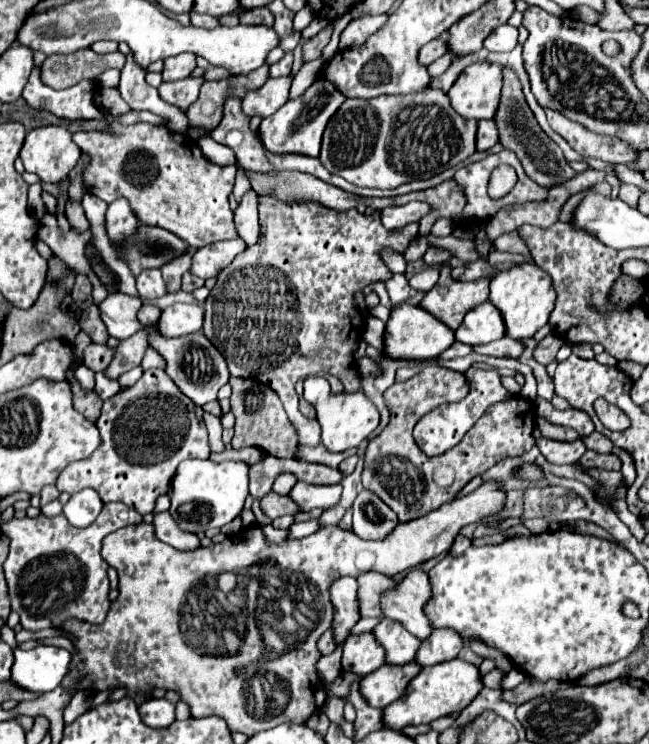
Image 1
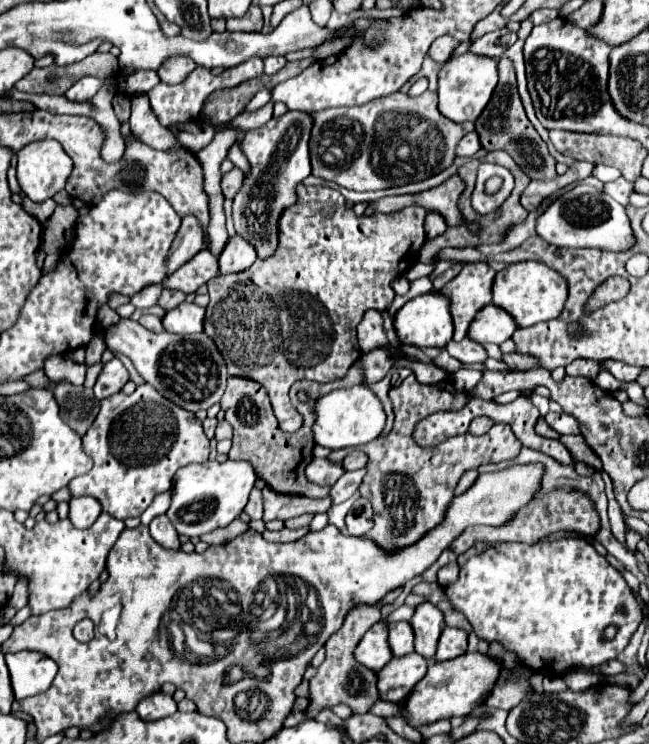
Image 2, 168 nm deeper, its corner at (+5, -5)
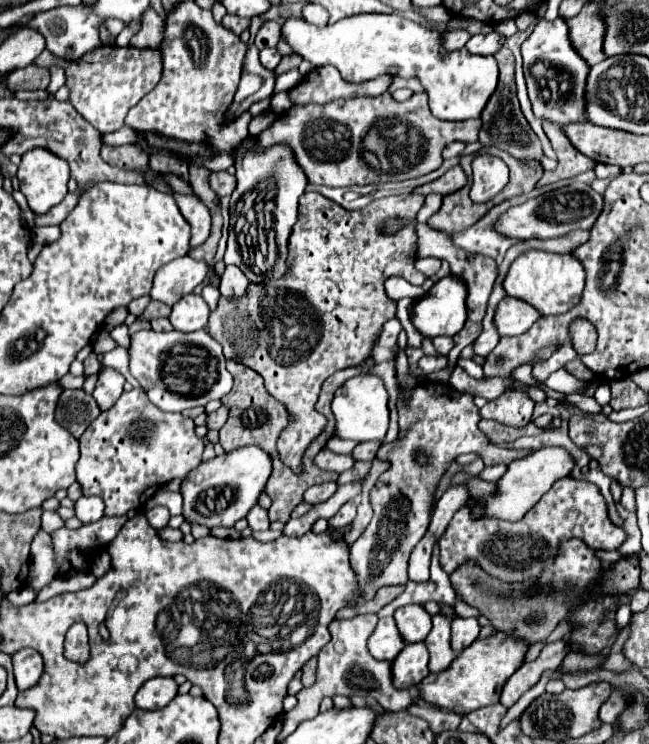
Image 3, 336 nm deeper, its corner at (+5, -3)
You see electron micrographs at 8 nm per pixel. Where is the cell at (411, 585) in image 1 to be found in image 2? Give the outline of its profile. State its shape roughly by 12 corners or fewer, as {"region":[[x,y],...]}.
{"region":[[424,601],[410,619],[416,651],[428,661],[444,625],[442,611]]}

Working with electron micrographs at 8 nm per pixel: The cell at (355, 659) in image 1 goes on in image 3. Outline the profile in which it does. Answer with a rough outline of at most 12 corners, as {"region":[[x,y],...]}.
{"region":[[392,617],[378,621],[368,639],[372,657],[394,661],[404,649]]}

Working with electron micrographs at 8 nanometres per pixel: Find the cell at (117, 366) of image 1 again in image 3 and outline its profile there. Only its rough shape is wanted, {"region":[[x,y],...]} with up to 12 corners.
{"region":[[114,369],[100,371],[92,393],[100,411],[122,395],[124,377]]}

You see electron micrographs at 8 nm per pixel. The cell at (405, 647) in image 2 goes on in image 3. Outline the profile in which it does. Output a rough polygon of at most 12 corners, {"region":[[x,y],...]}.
{"region":[[416,603],[396,609],[406,643],[424,641],[430,613]]}

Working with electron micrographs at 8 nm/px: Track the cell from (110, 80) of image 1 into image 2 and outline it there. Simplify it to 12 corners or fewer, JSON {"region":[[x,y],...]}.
{"region":[[84,77],[70,91],[68,99],[88,101],[102,87],[100,79]]}

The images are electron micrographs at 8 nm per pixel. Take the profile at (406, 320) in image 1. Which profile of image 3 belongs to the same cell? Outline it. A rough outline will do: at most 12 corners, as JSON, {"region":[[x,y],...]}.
{"region":[[448,275],[416,301],[426,337],[460,331],[468,287]]}

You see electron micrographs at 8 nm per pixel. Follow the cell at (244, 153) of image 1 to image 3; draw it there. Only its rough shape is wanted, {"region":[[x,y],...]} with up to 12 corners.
{"region":[[304,193],[288,273],[220,299],[210,337],[294,417],[296,475],[322,383],[372,357],[392,275],[422,285],[424,195],[348,211]]}

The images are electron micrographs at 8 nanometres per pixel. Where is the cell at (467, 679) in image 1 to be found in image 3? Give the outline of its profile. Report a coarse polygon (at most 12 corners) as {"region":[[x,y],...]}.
{"region":[[476,639],[450,671],[420,683],[422,699],[470,713],[494,705],[530,643]]}

